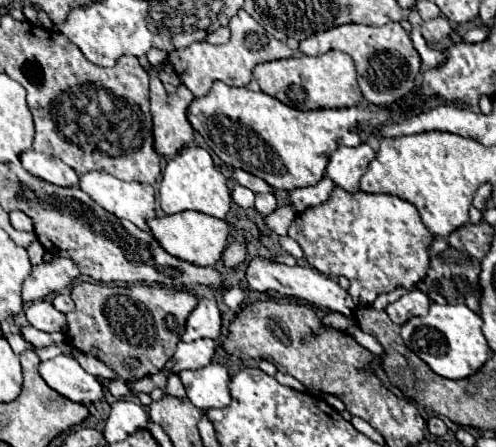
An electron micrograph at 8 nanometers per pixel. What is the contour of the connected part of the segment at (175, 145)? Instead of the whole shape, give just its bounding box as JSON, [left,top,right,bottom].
[150,72,194,156]

